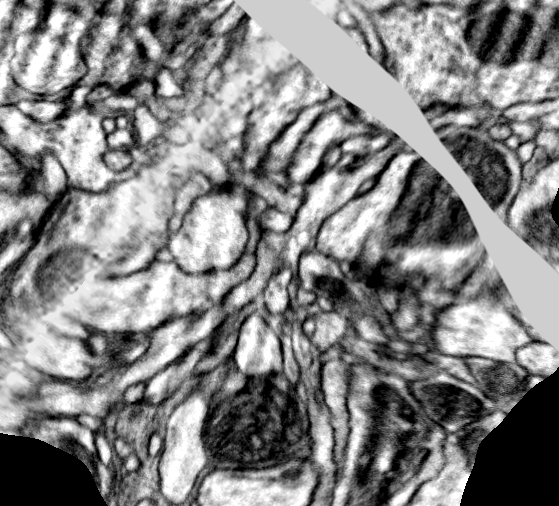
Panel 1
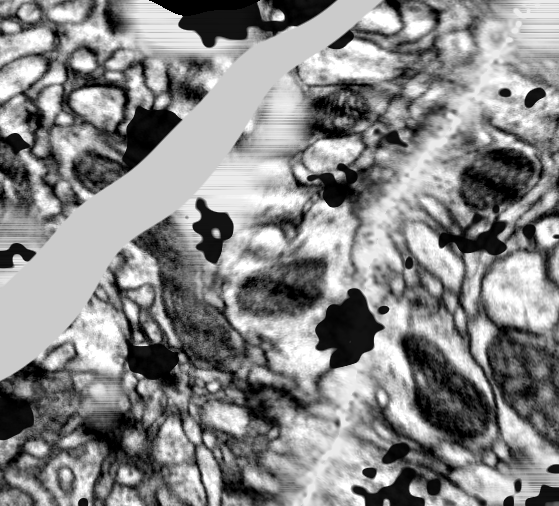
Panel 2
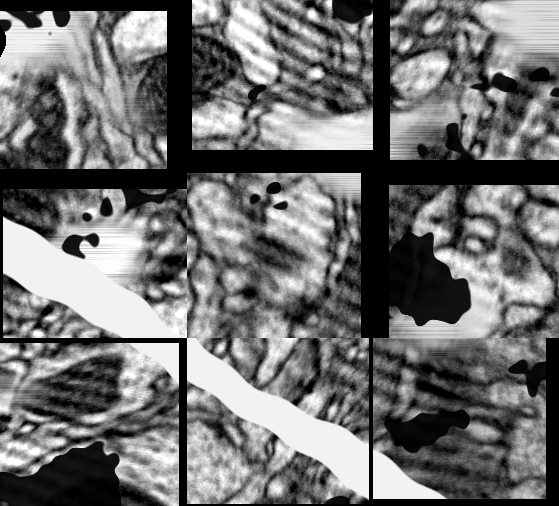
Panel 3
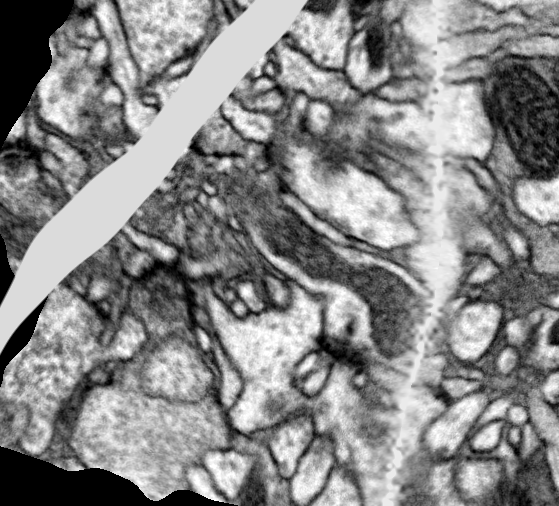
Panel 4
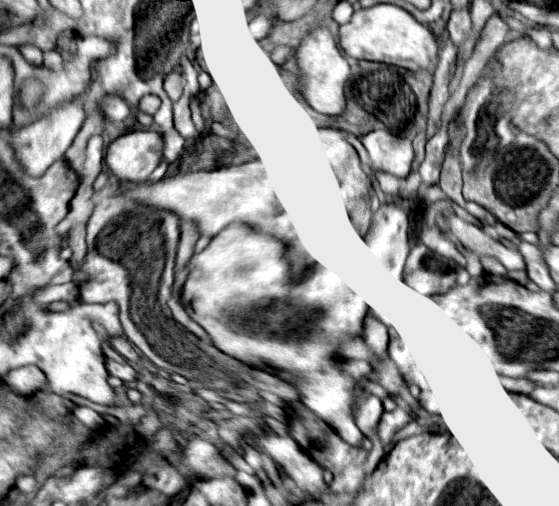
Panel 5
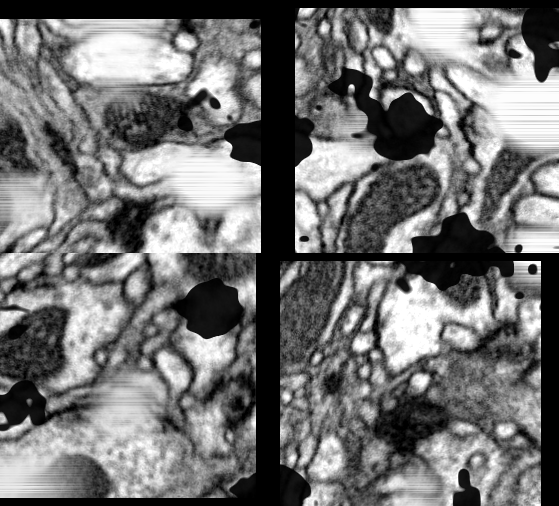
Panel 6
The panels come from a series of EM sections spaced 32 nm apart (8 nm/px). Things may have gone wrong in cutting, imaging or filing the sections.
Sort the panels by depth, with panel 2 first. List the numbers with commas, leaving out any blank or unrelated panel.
2, 6, 5, 3, 4, 1

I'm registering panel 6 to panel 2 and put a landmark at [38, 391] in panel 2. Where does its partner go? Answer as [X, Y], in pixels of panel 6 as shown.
[489, 369]

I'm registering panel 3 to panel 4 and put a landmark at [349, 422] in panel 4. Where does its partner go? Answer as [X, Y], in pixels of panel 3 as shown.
[513, 136]

